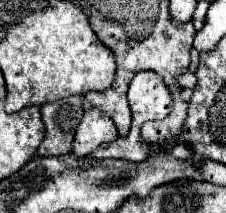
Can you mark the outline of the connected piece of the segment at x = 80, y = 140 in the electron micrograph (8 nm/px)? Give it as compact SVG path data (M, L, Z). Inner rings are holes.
M90 108L84 112L78 130L74 134L74 156L84 158L98 146L106 142L114 142L118 138L118 130L110 116L98 108Z

